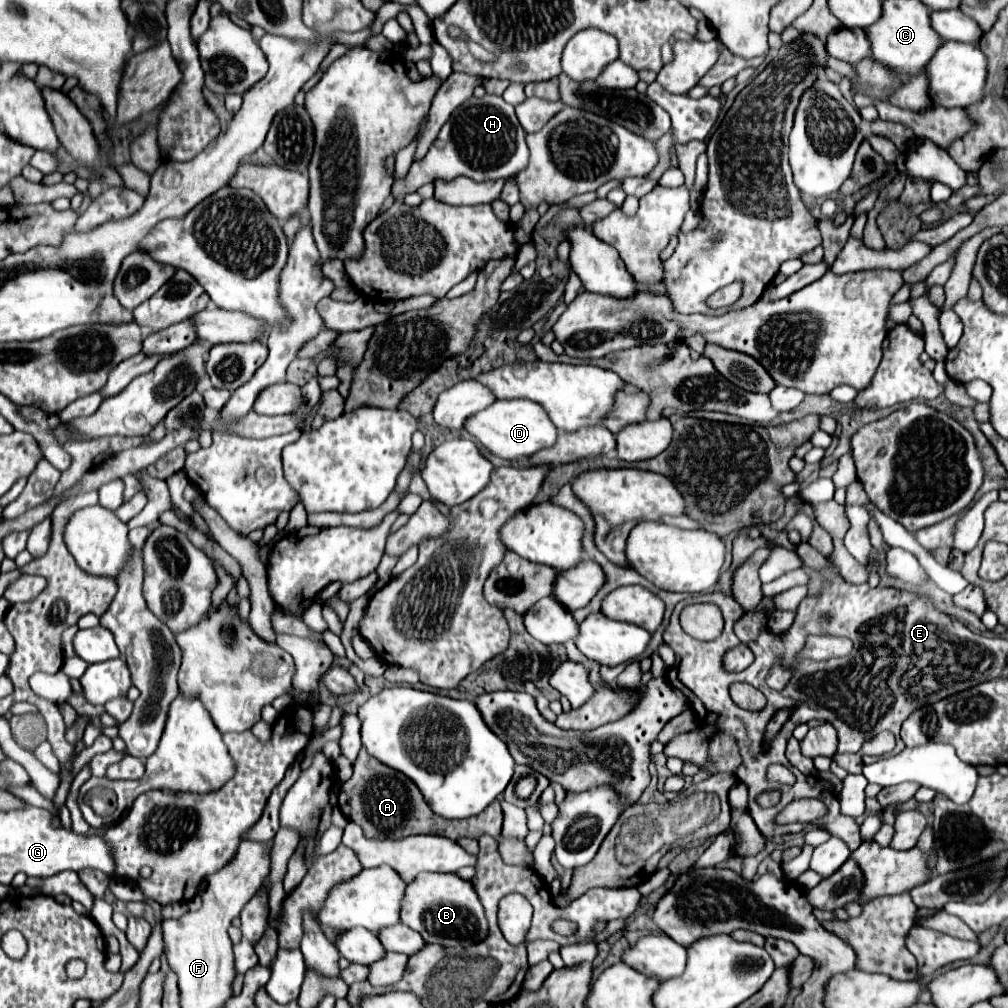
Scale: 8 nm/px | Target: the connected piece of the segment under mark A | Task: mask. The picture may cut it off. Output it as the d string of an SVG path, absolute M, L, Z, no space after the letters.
M366 748L360 750L360 754L354 762L352 778L346 780L340 786L338 806L350 822L356 822L364 830L364 836L374 838L374 840L386 840L386 838L400 840L400 838L406 838L406 836L412 836L412 834L442 834L450 840L460 840L460 838L478 840L480 836L490 834L500 842L502 858L508 864L522 864L522 866L528 866L528 868L532 866L532 856L528 854L528 848L526 848L524 842L520 842L520 840L518 842L516 840L502 840L502 836L500 836L502 808L500 808L498 800L494 800L494 804L490 804L490 808L486 808L478 816L472 816L470 820L444 820L444 818L436 816L430 810L430 806L422 798L418 786L408 776L404 776L402 772L392 770L390 766L382 764L380 760L370 756L366 752Z

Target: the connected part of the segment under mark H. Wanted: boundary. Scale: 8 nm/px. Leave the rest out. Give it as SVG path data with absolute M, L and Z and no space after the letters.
M486 94L482 98L472 96L470 100L466 100L466 104L458 106L450 114L438 138L432 142L428 154L422 160L412 163L406 178L394 180L391 195L397 200L403 200L407 194L428 182L434 182L436 178L452 180L456 176L468 176L476 182L510 178L522 172L528 166L528 160L530 152L526 146L526 132L514 114L514 106L492 94Z

